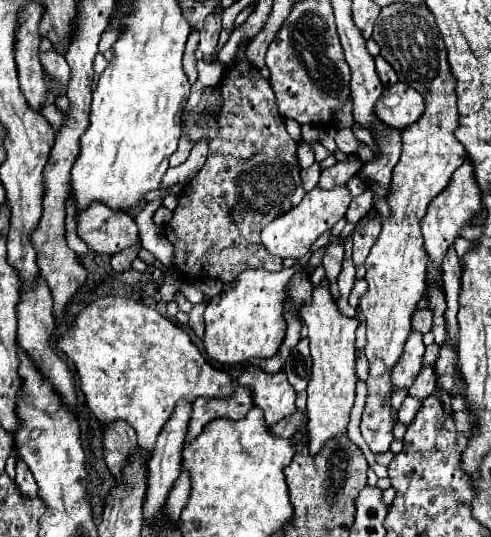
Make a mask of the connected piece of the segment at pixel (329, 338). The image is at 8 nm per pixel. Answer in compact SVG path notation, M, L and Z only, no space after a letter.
M323 281L313 291L313 303L301 307L301 319L309 327L311 341L311 357L313 371L307 387L307 431L309 431L309 453L317 455L329 439L347 433L349 413L355 401L355 331L359 327L359 319L351 319L339 313L329 293L327 281Z

